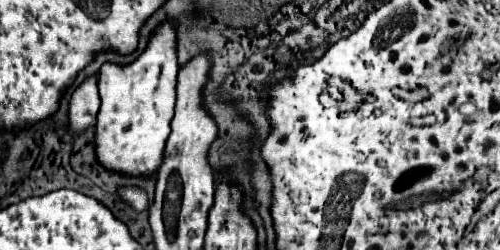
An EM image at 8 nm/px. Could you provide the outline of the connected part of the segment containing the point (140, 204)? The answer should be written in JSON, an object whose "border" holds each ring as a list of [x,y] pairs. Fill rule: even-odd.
{"border":[[[121,188],[119,190],[121,198],[125,198],[135,210],[145,210],[149,204],[147,204],[147,194],[139,188]]]}

